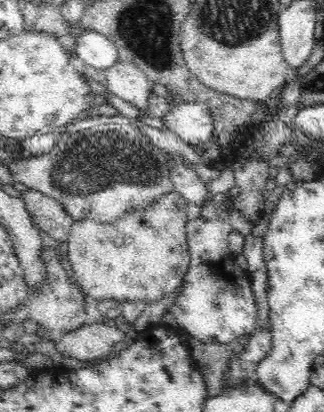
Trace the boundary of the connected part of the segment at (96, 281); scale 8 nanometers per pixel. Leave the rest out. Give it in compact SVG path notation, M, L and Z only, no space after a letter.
M177 191L162 194L145 210L129 211L113 223L97 223L84 219L74 222L68 237L68 259L73 267L73 280L81 290L97 300L152 303L163 300L179 288L189 269L189 243L185 233L188 222L187 201Z

